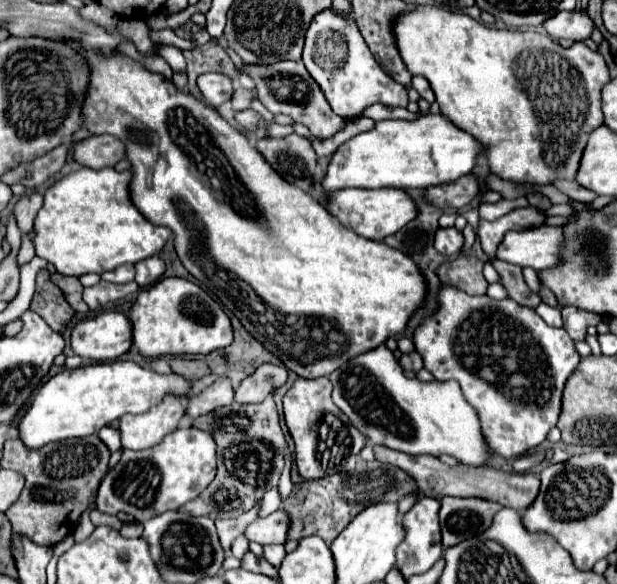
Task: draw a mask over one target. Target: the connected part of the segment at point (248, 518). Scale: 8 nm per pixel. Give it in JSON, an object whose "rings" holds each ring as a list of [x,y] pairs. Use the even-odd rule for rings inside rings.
{"rings":[[[255,505],[251,511],[239,515],[237,521],[231,521],[231,519],[217,519],[217,521],[215,521],[219,539],[221,539],[221,545],[223,545],[225,551],[229,551],[233,539],[239,537],[239,535],[245,531],[245,527],[247,527],[251,521],[255,521],[255,519],[259,517],[259,509],[261,509],[261,507]]]}

